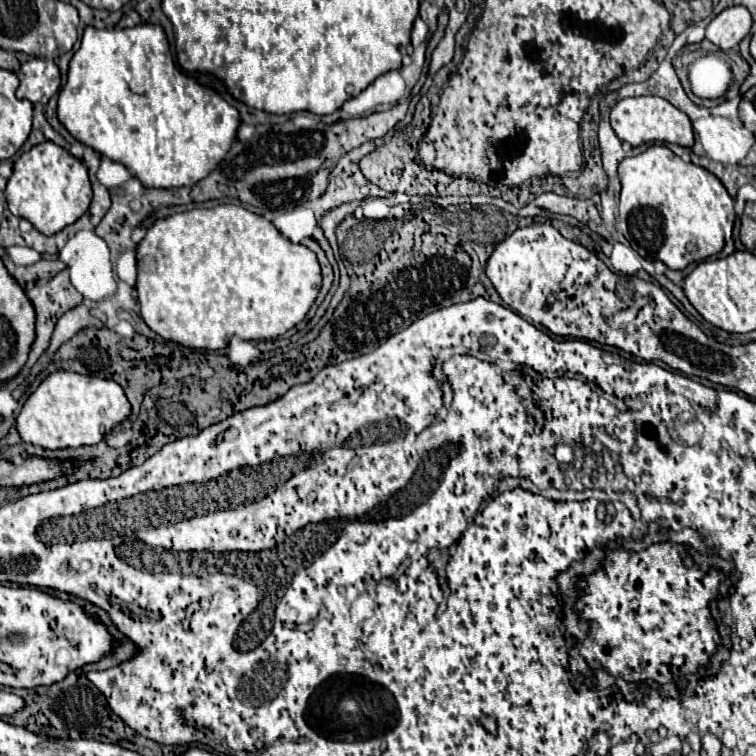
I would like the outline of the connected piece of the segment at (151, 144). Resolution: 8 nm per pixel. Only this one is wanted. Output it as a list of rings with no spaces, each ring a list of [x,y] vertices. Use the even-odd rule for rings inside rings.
[[[137,24],[137,26],[125,28],[125,30],[119,30],[119,28],[97,30],[93,26],[87,26],[85,32],[83,32],[83,38],[81,38],[81,46],[79,46],[79,50],[73,54],[73,58],[69,62],[67,82],[65,82],[65,86],[59,92],[57,116],[59,116],[59,122],[71,132],[71,136],[75,136],[79,142],[91,146],[95,152],[99,152],[99,154],[103,154],[103,156],[127,166],[131,170],[131,174],[135,178],[139,178],[145,188],[179,188],[179,186],[193,186],[195,182],[203,180],[225,158],[227,150],[231,148],[231,144],[233,144],[233,140],[237,136],[237,128],[241,124],[239,112],[219,92],[199,84],[193,76],[181,72],[175,66],[173,56],[171,56],[169,46],[167,46],[167,40],[165,40],[165,32],[163,32],[161,26],[155,26],[155,24]]]

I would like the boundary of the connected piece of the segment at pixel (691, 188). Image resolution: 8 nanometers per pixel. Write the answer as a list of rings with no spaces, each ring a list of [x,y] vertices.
[[[655,144],[649,146],[645,152],[637,154],[637,156],[629,156],[619,164],[619,180],[621,180],[621,198],[619,198],[619,212],[617,212],[617,230],[627,238],[627,242],[631,244],[631,248],[635,252],[639,252],[643,258],[647,260],[661,260],[665,262],[671,270],[683,270],[693,262],[701,262],[713,254],[719,254],[726,244],[726,240],[732,237],[733,225],[736,218],[734,212],[734,200],[727,194],[725,186],[721,184],[721,180],[717,176],[713,176],[709,170],[695,166],[691,162],[683,162],[677,154],[673,154],[665,144]]]

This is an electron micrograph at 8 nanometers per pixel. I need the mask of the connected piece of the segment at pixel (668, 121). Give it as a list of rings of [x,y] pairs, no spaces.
[[[637,96],[619,100],[611,108],[611,128],[615,130],[619,140],[629,142],[631,146],[641,146],[645,142],[671,142],[685,148],[693,146],[693,128],[689,116],[659,96]]]

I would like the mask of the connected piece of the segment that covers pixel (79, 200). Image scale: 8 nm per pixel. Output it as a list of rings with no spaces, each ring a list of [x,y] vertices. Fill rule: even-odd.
[[[47,140],[17,158],[13,176],[5,188],[5,198],[11,214],[29,220],[41,234],[53,236],[87,212],[93,198],[89,170],[83,160]]]

